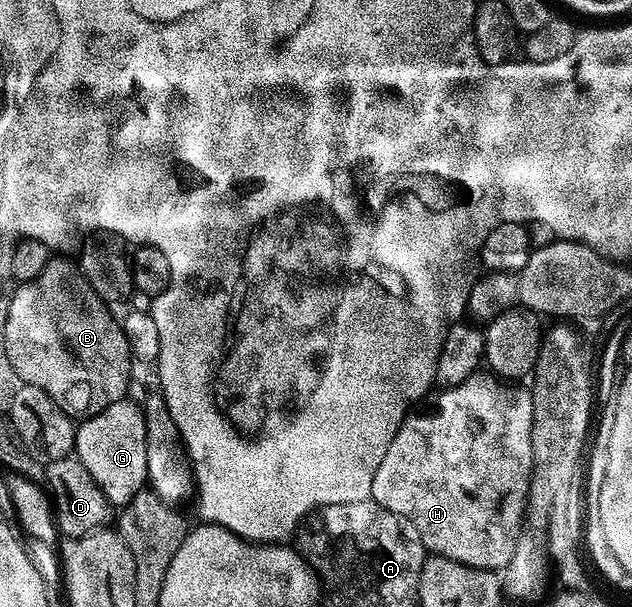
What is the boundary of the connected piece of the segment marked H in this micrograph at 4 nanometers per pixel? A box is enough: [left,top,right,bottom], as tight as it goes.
[371,370,531,570]

